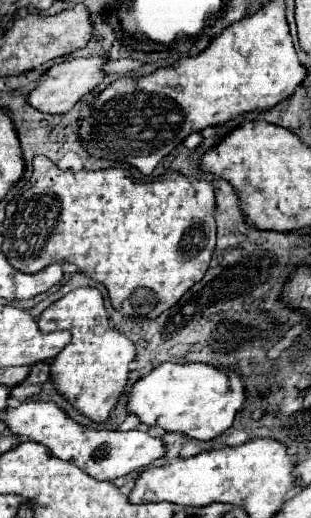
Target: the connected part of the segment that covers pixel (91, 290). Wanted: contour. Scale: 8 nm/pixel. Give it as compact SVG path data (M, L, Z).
M79 287L69 291L43 311L39 317L39 329L71 331L71 343L55 357L51 365L51 379L55 381L57 391L65 395L83 415L103 423L125 391L131 371L129 367L135 359L135 343L119 329L111 327L101 291L95 287Z

